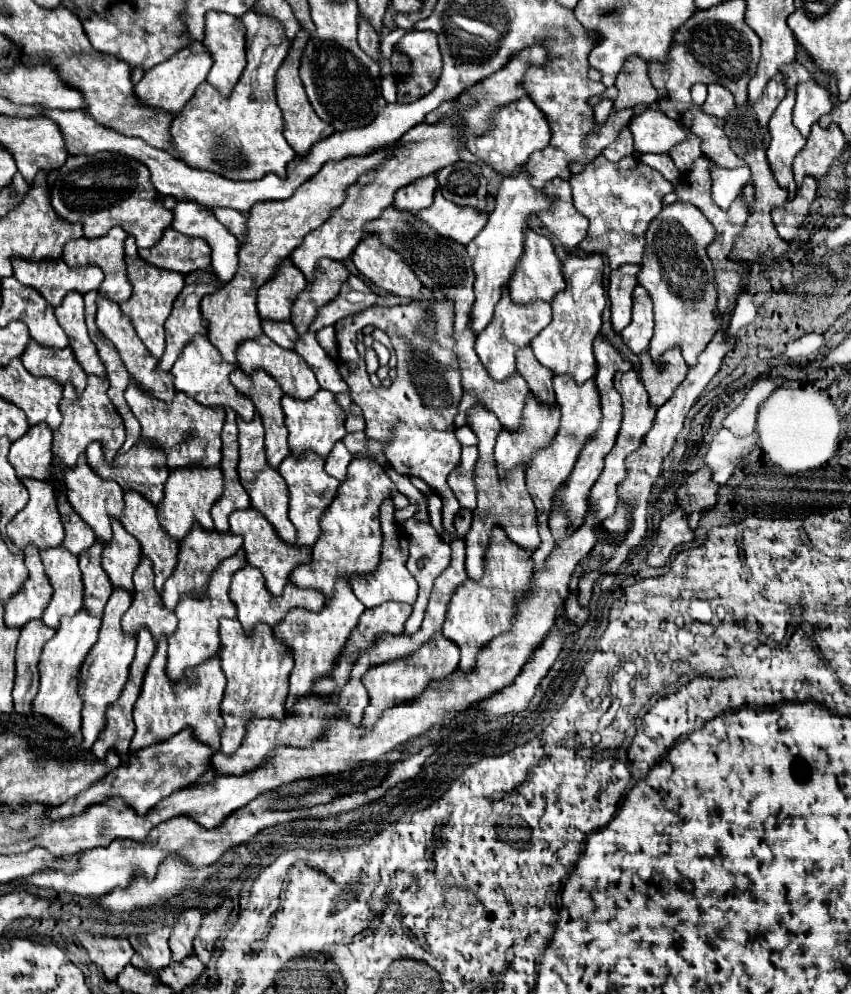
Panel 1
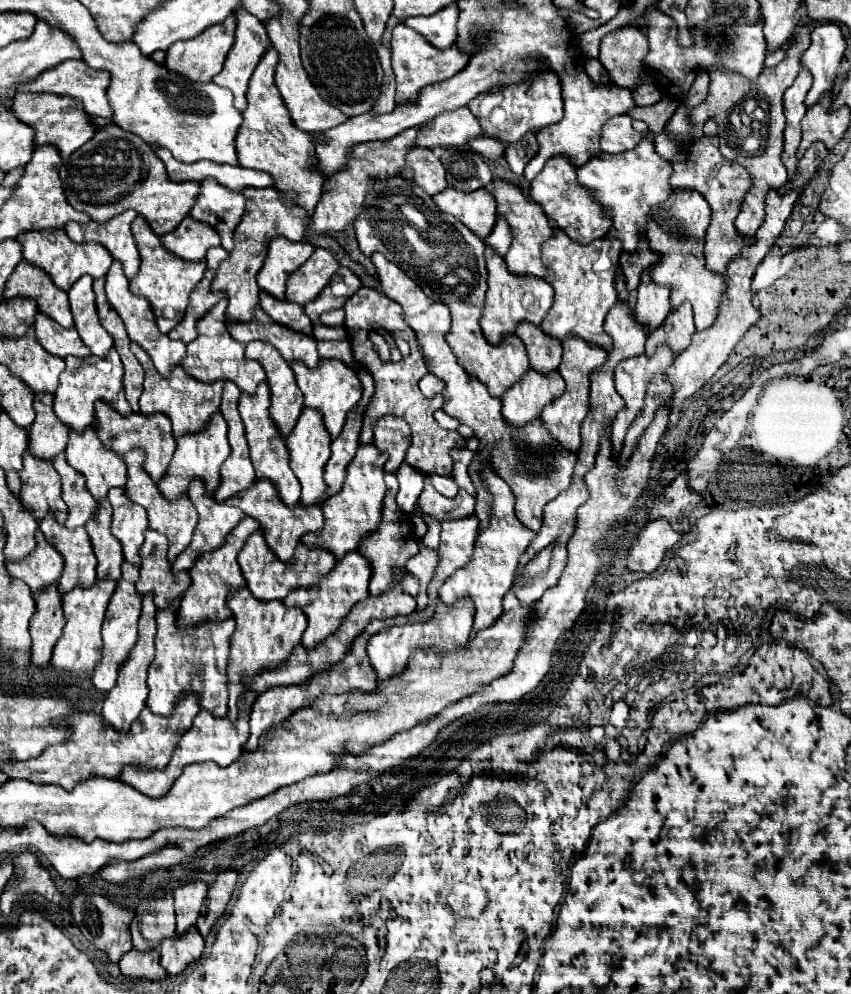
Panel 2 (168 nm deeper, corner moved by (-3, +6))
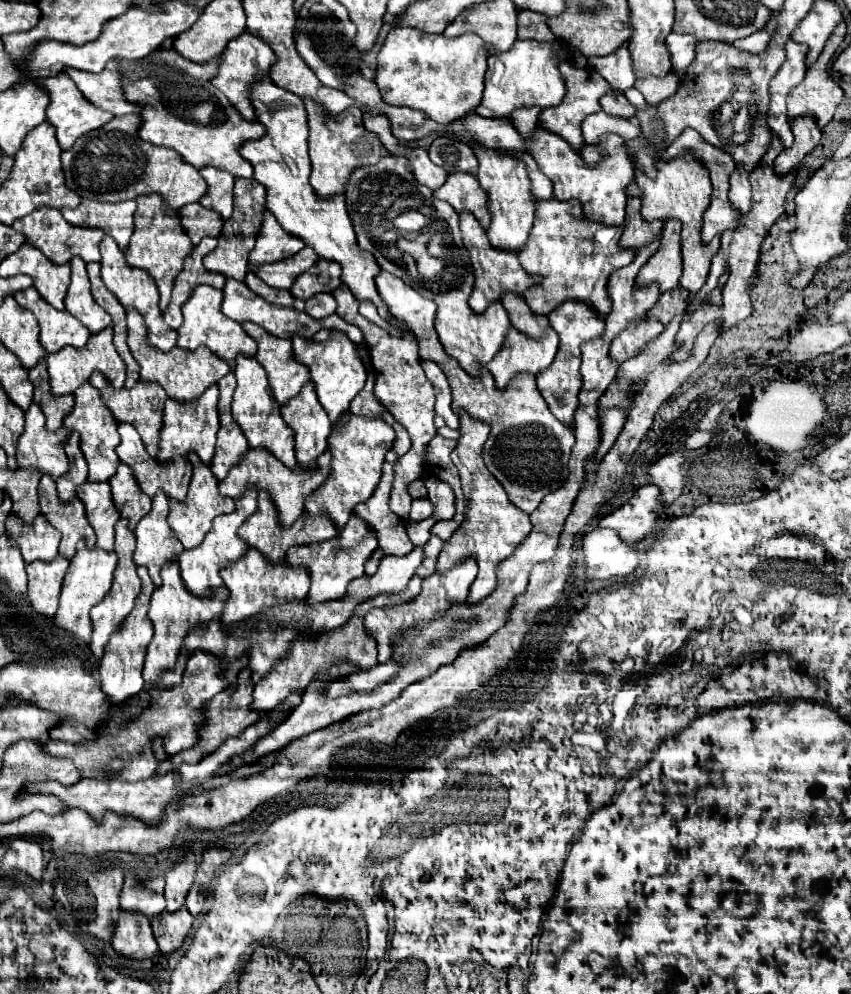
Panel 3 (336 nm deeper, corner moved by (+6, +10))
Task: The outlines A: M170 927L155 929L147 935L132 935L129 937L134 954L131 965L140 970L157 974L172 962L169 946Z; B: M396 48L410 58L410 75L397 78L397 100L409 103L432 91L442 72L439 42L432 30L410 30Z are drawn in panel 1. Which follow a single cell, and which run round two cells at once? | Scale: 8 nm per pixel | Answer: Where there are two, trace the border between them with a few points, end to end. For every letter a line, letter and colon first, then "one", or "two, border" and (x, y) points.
A: one
B: one

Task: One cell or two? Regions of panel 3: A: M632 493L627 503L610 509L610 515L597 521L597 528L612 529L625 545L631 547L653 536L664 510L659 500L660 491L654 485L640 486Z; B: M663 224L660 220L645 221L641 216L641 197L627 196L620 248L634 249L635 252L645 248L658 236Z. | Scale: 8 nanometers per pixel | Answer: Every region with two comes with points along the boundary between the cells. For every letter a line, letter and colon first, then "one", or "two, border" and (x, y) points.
A: one
B: one

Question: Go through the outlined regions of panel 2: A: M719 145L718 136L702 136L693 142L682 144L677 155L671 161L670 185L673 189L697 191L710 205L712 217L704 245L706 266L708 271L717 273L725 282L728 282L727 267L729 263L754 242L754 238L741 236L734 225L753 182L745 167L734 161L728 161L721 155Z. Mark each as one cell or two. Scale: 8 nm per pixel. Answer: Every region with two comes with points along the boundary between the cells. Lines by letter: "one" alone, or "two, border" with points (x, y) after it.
A: one

